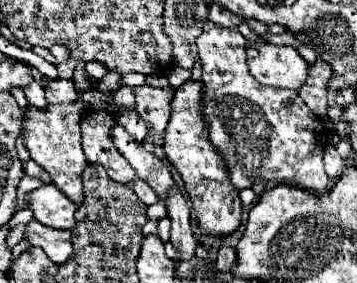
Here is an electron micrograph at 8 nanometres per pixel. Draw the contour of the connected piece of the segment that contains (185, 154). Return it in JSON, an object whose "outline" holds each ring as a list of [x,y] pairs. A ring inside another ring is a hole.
{"outline":[[[184,82],[172,100],[172,114],[164,134],[164,152],[184,180],[188,198],[196,210],[200,230],[210,236],[228,236],[242,224],[242,202],[238,190],[230,184],[228,168],[208,138],[208,126],[202,112],[202,82]]]}

